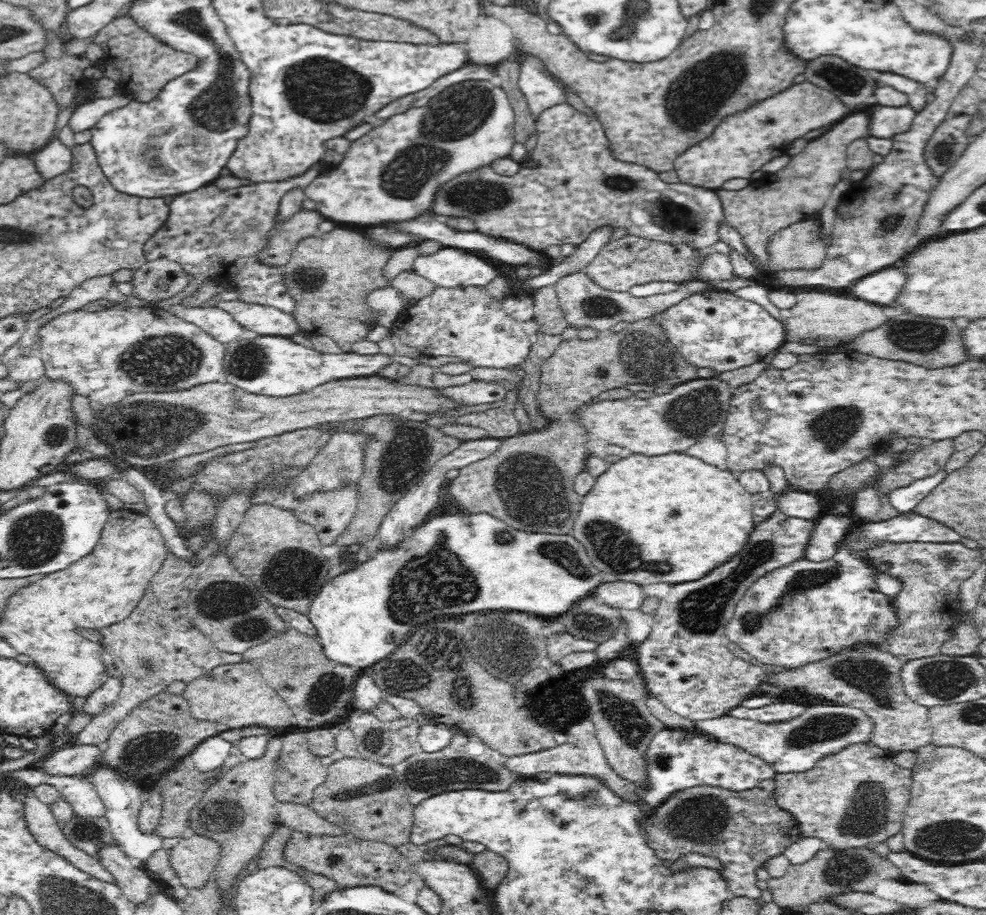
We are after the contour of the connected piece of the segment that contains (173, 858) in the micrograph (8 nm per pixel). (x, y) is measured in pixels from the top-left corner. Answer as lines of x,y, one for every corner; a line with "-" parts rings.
191,831
178,838
178,844
168,850
169,860
177,874
176,882
188,889
202,888
206,880
210,880
220,854
221,846
217,840

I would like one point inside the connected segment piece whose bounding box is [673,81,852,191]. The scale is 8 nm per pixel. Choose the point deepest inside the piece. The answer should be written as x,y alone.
750,137

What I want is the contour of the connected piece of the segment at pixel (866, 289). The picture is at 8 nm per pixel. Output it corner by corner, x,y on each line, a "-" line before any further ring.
884,268
858,278
848,288
852,288
852,294
860,300
868,300
868,303
880,306
892,306
898,298
898,292
902,292
902,284
906,284
906,276
900,270

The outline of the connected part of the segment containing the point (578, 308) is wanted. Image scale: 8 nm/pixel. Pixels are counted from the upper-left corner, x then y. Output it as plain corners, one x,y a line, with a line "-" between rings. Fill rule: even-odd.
584,270
566,274
556,282
555,291
557,292
558,302
563,310
564,318
570,327
575,329
592,328
600,331
600,334
611,332
612,328
619,322
636,322
647,316
654,316
657,312
662,312
674,304
678,304
686,297
696,293
706,292
706,286
711,282
707,281
686,281
677,284
677,289
668,294
655,294
647,297
634,297
629,292
614,292
598,286
585,273

